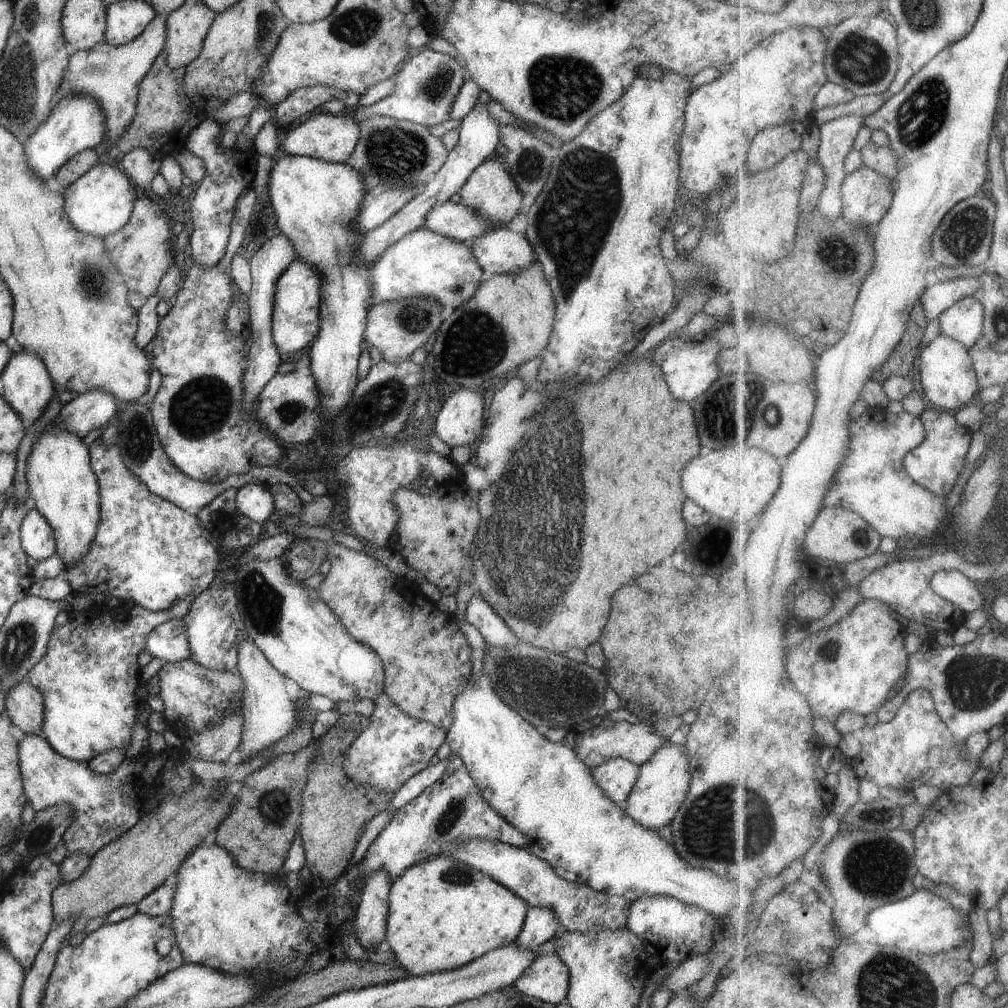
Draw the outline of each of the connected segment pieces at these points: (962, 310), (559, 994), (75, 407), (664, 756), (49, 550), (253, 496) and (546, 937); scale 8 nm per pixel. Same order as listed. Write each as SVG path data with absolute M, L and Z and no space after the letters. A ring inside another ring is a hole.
M974 295L954 303L939 319L944 335L963 342L971 349L985 334L987 308Z
M556 954L538 955L514 981L513 988L553 1006L566 1000L569 989L568 967Z
M96 389L74 396L72 401L62 405L53 424L83 440L92 430L112 422L119 410L120 404L111 394Z
M666 743L639 766L639 775L628 798L624 810L644 828L658 832L659 828L671 823L680 805L686 800L691 783L685 744Z
M36 509L24 517L20 527L20 540L24 552L38 563L49 559L56 552L52 528Z
M242 485L236 493L235 501L240 513L261 525L275 511L273 497L267 485Z
M529 907L523 922L523 930L513 944L525 949L538 949L541 944L553 940L558 930L558 922L552 909Z

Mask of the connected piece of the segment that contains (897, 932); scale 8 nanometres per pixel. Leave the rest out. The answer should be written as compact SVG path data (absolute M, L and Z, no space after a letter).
M928 889L918 890L904 900L874 909L870 913L870 926L878 932L881 944L918 950L924 954L947 953L974 940L970 917Z

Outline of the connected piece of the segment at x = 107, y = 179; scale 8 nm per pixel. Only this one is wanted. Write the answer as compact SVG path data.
M96 164L78 180L69 184L64 190L63 197L66 214L77 229L104 238L118 232L130 220L139 194L138 188L115 164Z

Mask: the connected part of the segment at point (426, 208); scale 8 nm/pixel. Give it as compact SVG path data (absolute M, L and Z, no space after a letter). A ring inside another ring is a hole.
M483 104L476 106L461 120L459 126L459 142L452 150L449 150L446 162L433 176L433 179L422 186L418 194L406 206L403 206L394 216L385 220L380 226L373 228L365 234L359 246L355 249L355 257L361 263L369 263L376 260L385 248L393 245L404 235L421 229L425 223L426 215L437 206L450 201L454 194L458 193L463 184L468 180L472 171L481 165L486 159L495 157L495 148L498 146L499 130L502 125L494 120Z

